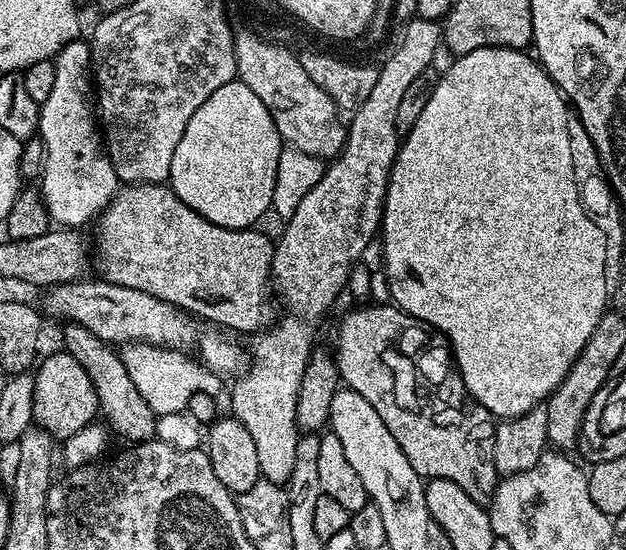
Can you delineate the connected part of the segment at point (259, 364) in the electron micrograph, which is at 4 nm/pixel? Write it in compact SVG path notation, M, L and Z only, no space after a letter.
M419 16L413 19L404 30L404 39L393 48L392 55L384 63L379 63L378 81L374 84L370 96L366 96L360 107L351 111L352 123L347 123L348 135L344 146L325 165L322 180L318 180L318 184L314 184L314 188L310 188L310 192L302 196L294 216L290 216L283 223L284 231L281 232L280 239L275 239L272 248L270 286L275 297L276 294L280 297L281 304L288 306L288 315L285 316L284 322L277 321L269 325L251 339L253 342L250 361L232 386L230 410L231 417L239 420L254 439L260 477L266 482L287 483L290 472L294 472L294 452L298 452L298 440L301 436L296 425L298 388L302 384L302 372L317 341L316 329L319 328L328 306L335 304L340 293L345 293L352 267L363 259L360 257L367 252L372 237L377 237L384 216L388 171L396 162L396 153L400 151L402 141L402 136L396 130L400 101L406 93L406 88L418 77L418 72L429 69L435 63L432 61L436 58L436 49L439 51L442 46L442 26L439 21Z

